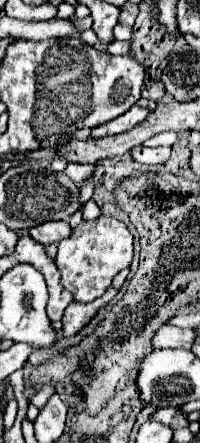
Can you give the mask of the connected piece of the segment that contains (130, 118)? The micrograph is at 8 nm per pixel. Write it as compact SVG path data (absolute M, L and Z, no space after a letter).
M132 105L132 109L128 109L128 113L100 125L100 127L94 127L90 131L90 137L108 137L108 135L118 135L118 133L124 133L136 125L140 125L140 121L146 121L148 119L148 113L152 113L152 109L144 109L140 105Z

